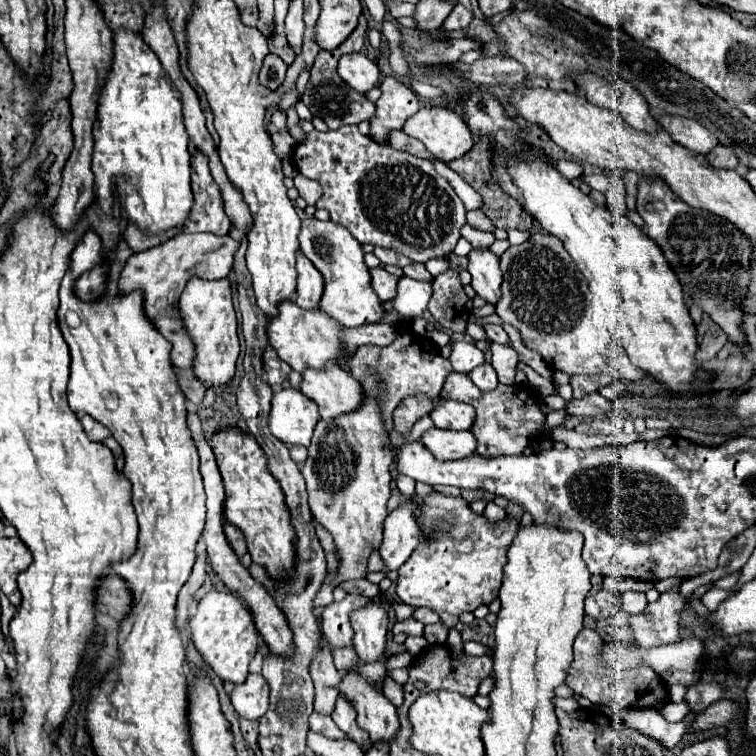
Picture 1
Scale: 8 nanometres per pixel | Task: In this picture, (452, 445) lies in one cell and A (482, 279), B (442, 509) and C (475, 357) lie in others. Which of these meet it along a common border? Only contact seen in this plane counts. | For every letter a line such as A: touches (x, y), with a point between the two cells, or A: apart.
A: apart
B: apart
C: apart

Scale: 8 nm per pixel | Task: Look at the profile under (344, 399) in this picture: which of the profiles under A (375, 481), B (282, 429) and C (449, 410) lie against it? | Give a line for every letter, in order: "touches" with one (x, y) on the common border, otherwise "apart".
A: touches (345, 413)
B: touches (313, 401)
C: apart

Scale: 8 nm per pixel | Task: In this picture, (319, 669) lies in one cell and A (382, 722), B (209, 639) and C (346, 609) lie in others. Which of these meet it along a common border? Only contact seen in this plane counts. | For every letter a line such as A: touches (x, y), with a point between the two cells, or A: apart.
A: touches (339, 684)
B: apart
C: touches (328, 642)

